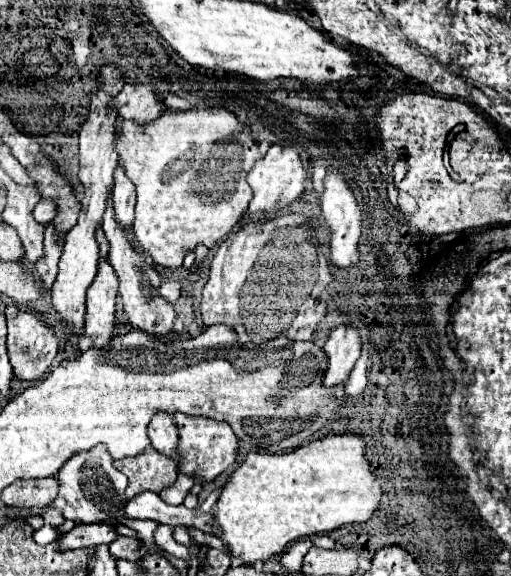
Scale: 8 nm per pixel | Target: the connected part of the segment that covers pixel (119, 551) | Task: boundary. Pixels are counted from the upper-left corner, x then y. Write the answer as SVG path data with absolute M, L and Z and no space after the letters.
M119 536L117 540L113 540L109 544L109 550L113 558L125 558L125 560L139 560L147 554L147 548L139 540L127 536Z

